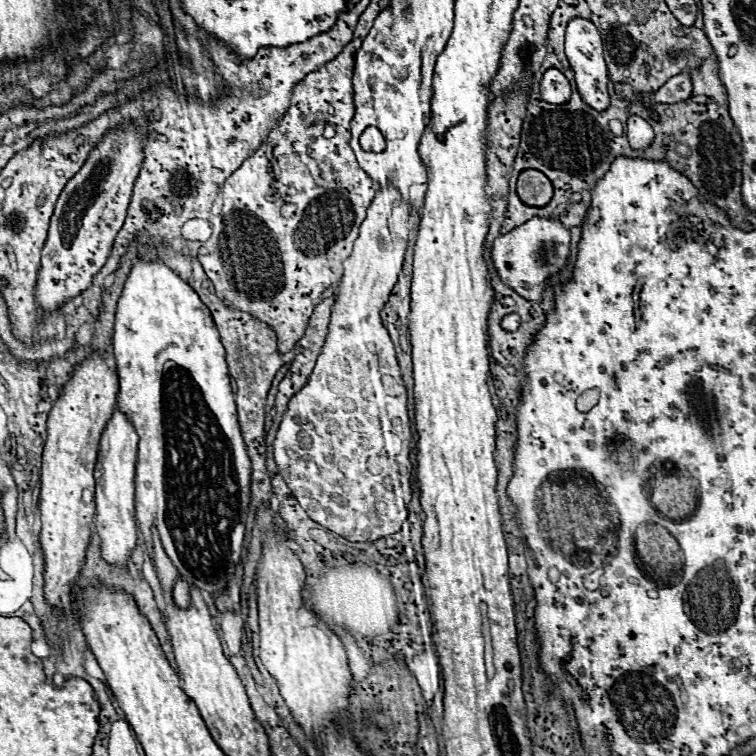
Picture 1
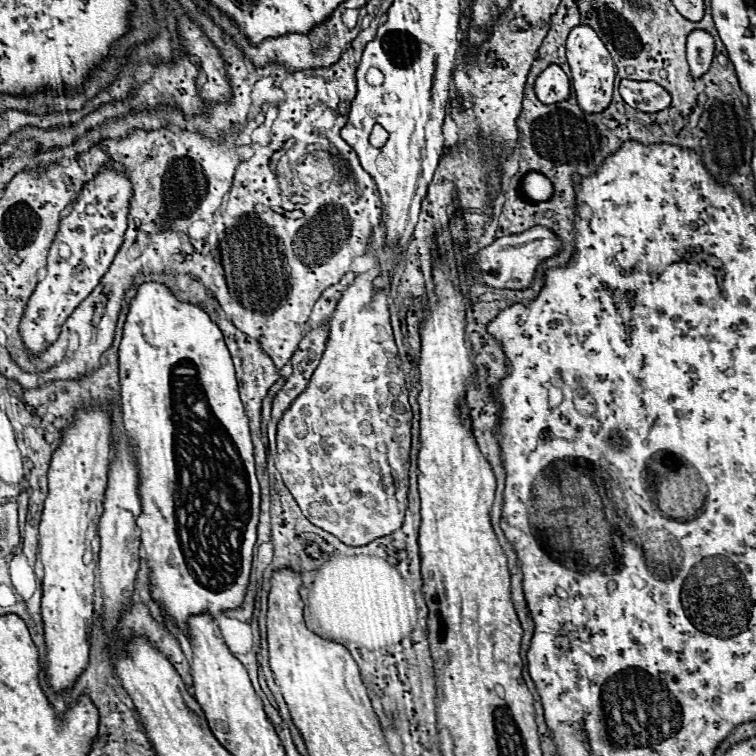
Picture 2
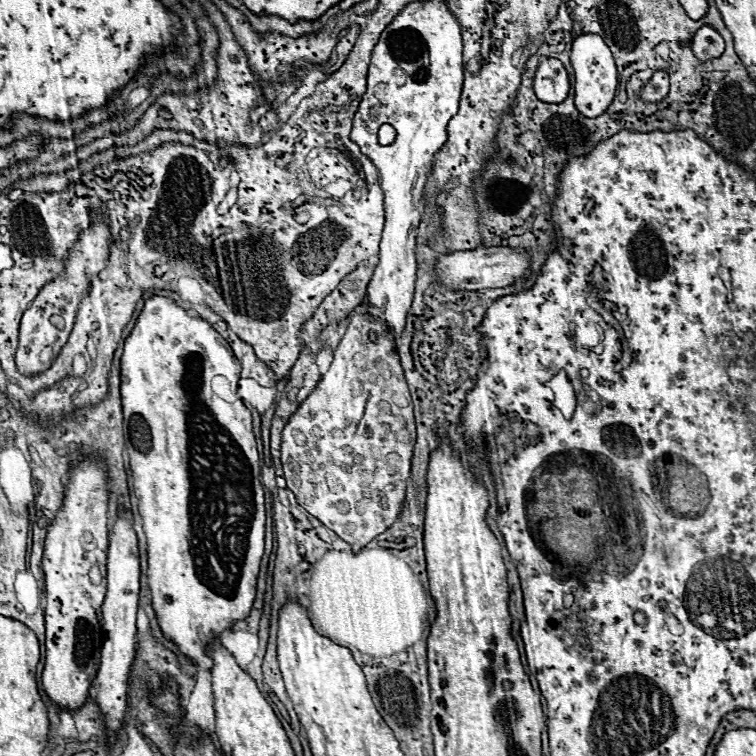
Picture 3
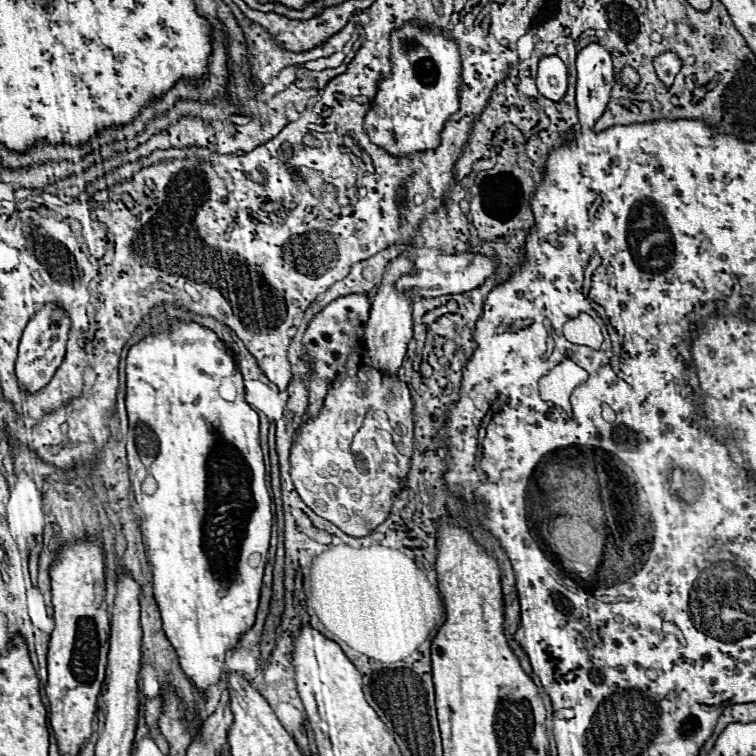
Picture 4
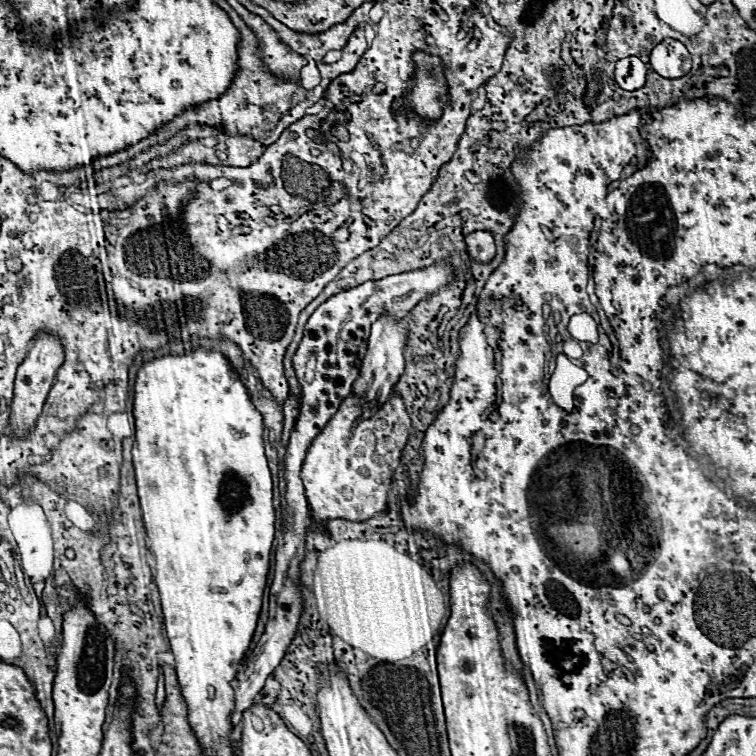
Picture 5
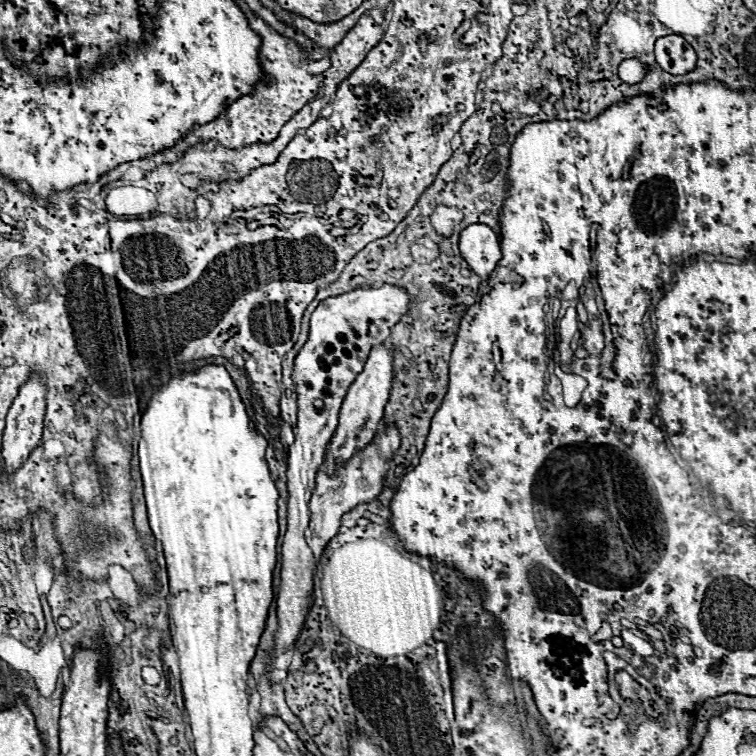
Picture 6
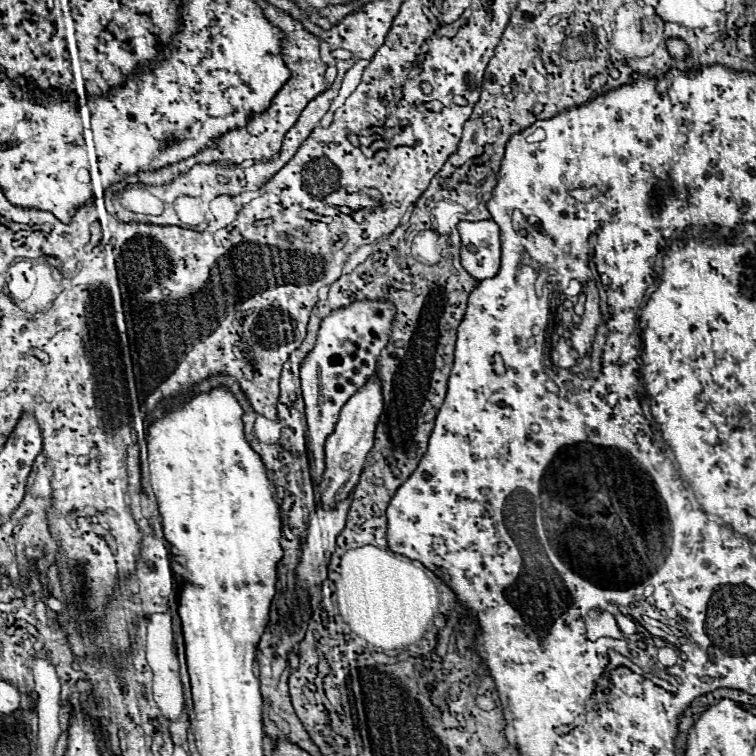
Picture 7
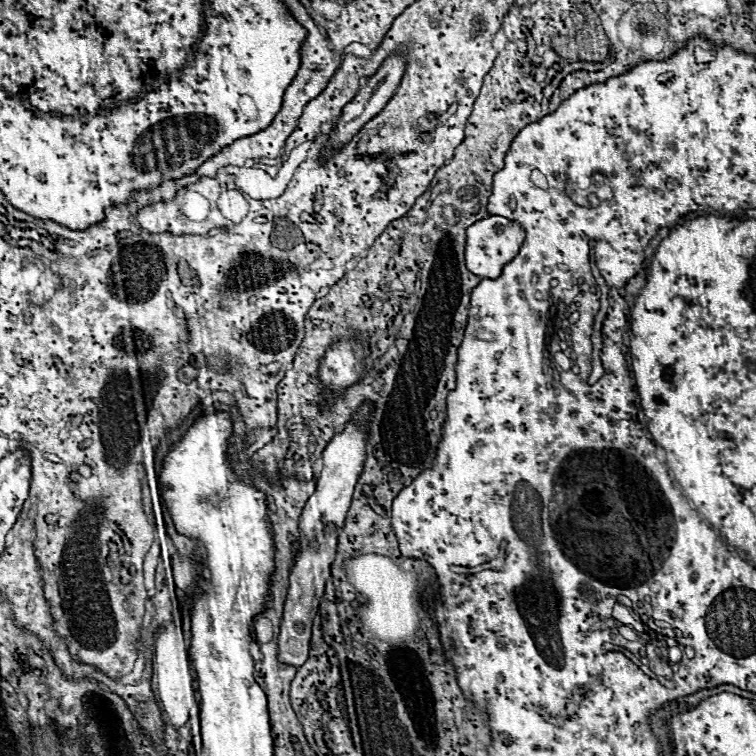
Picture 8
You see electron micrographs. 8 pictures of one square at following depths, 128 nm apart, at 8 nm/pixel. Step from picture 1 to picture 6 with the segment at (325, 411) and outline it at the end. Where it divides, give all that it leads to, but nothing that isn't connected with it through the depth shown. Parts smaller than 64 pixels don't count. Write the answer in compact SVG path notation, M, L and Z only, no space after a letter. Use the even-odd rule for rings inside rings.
M380 426L374 440L364 450L358 450L346 464L338 466L338 472L336 472L334 478L328 476L324 470L318 470L316 490L314 490L312 500L310 500L312 520L310 520L310 526L306 530L306 540L308 540L308 546L312 548L312 552L314 552L316 562L320 562L320 558L326 550L326 544L338 534L342 514L350 512L358 504L374 500L382 492L382 478L388 472L388 460L394 456L394 450L398 446L400 446L398 430ZM362 452L366 454L364 460L362 460Z

